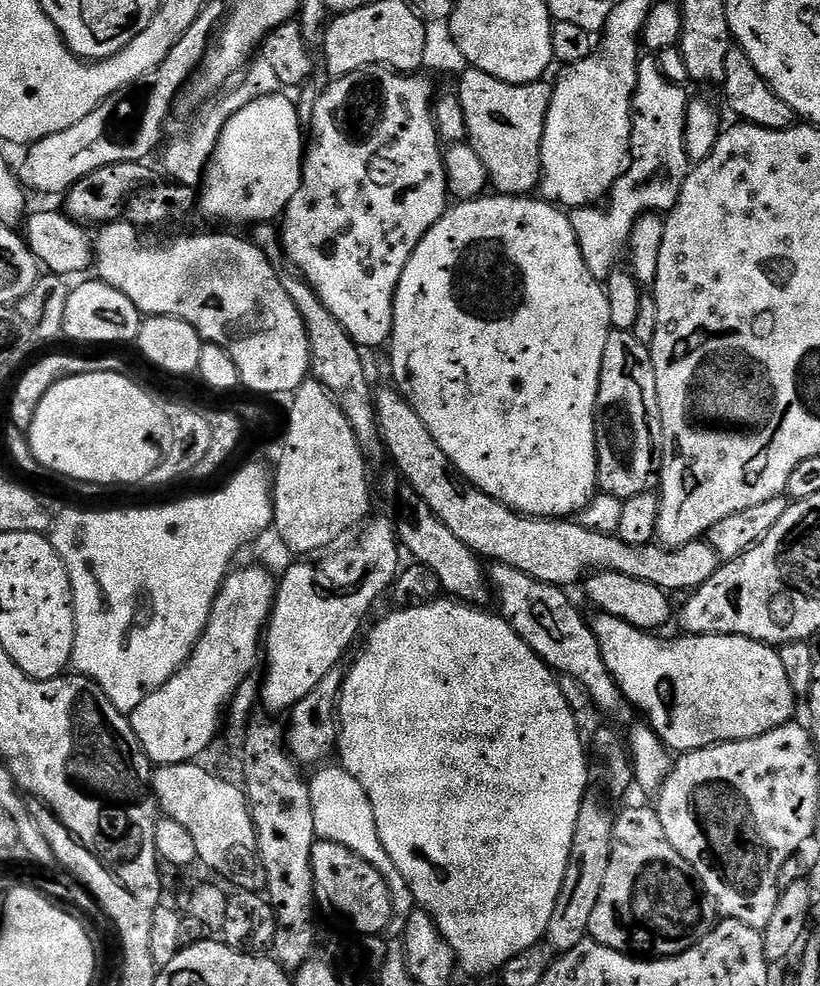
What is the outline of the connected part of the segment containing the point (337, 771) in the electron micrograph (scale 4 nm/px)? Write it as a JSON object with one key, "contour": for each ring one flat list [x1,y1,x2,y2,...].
{"contour":[[343,766,328,767,317,767,313,771,316,773,310,776,308,785,314,806,316,835,319,839,338,842,342,846,346,846,382,874,382,878,388,884,388,891,392,894,394,915,390,932,393,932,396,938,403,937,404,921,417,907,410,886,402,878,402,874,394,866,394,862,390,862,390,854,386,854,386,850,382,846,382,838,378,838,378,826,374,822,374,810,370,806,370,798,366,798,366,790,362,790,362,786,358,786,356,779]]}

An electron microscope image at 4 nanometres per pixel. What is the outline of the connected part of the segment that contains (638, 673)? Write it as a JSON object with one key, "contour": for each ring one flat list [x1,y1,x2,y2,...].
{"contour":[[596,612,591,617,590,623,594,638,598,638,598,646,602,658,606,662,606,670,620,685,620,692,633,709,641,708,644,711,643,719,660,735,662,742,676,754,693,752,699,748,709,748,711,744,724,744,727,740,745,740,754,738,758,734,766,734,778,726,789,723,793,719,792,711,798,707,798,701,794,690,790,690,790,682,786,679,786,669,782,667,782,658,775,647,761,644,759,640,751,640,745,636,689,636,681,635,681,640,660,640,656,641,651,631,643,628,635,628,622,618,614,618,605,612]]}

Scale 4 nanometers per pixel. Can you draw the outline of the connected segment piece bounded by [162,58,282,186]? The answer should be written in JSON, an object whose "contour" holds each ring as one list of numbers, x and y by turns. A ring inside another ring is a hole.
{"contour":[[263,58,253,59,248,67,243,69,243,76,244,81,237,88,229,87,223,94,209,99,197,111,201,112,193,118,192,125,181,136,174,137,172,141,169,139,163,145,164,168,172,175,169,177,175,183,187,184,189,186,199,185,203,181,204,170,208,166,208,159,212,157,218,138,231,116,238,114,238,110,242,110,242,106,246,106,252,100,257,100,260,96,275,96,281,91,282,85,278,74,274,74,270,62,266,62]]}

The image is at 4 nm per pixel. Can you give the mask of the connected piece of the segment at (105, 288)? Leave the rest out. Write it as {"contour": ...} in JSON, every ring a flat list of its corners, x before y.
{"contour":[[91,278,85,284,71,289,66,302,66,322,64,336,77,340,80,344,129,344,131,345,140,333,142,314,114,286,104,284,99,278]]}

